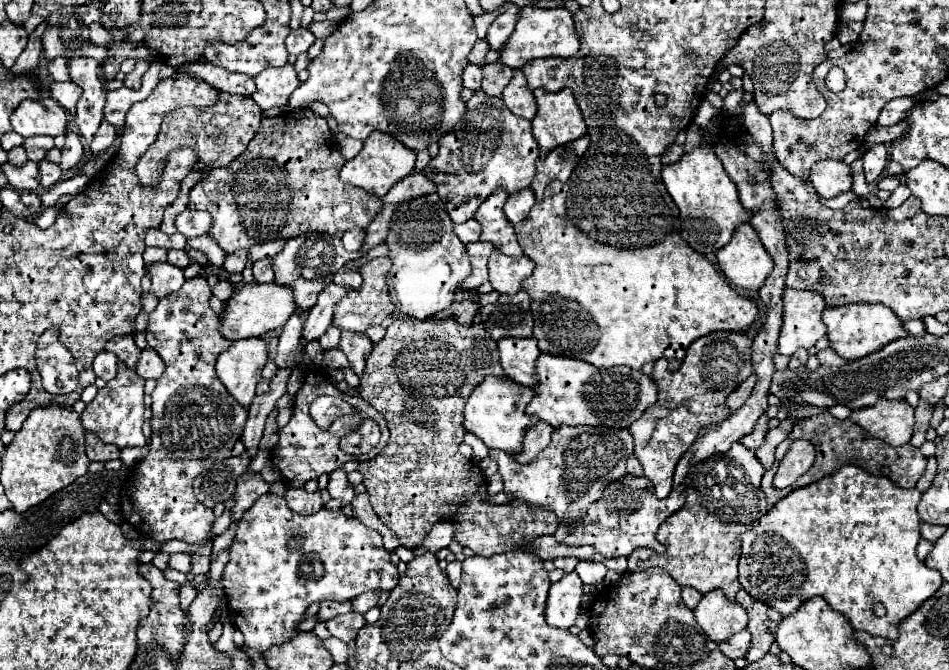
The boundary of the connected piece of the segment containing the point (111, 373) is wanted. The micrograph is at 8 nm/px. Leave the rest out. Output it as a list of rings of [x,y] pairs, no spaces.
[[[99,352],[93,362],[93,370],[103,380],[113,380],[117,374],[117,358],[111,352]]]

